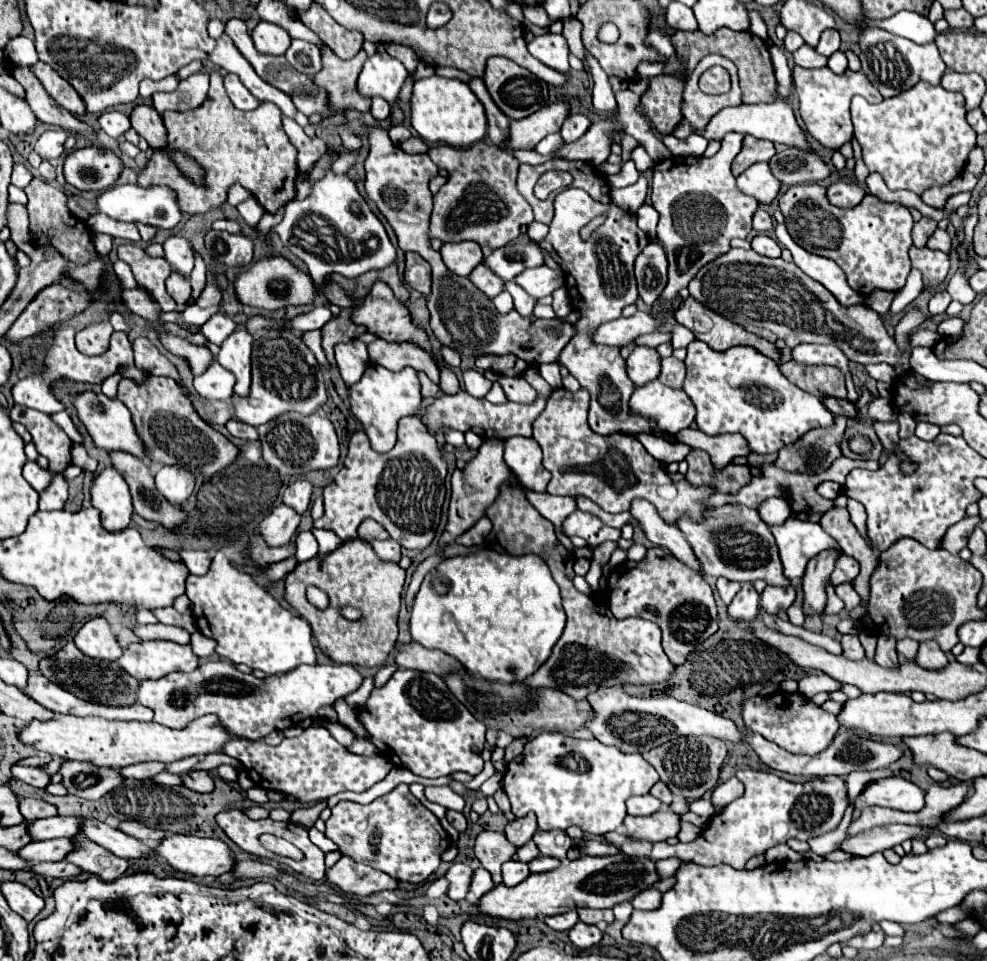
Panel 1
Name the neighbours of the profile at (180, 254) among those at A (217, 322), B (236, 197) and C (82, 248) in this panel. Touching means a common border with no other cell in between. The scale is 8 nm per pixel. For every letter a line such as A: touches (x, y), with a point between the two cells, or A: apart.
A: apart
B: apart
C: apart

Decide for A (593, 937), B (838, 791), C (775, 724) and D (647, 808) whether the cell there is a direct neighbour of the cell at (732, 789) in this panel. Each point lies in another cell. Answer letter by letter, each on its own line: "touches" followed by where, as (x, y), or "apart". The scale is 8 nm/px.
A: apart
B: touches (738, 796)
C: apart
D: apart

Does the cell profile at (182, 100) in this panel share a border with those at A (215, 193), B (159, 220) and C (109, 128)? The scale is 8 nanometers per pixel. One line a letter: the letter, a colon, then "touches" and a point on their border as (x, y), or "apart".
A: touches (192, 108)
B: apart
C: apart

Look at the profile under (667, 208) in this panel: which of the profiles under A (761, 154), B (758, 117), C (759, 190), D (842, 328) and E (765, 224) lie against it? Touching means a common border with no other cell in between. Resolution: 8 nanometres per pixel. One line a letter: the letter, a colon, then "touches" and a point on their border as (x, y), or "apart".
A: touches (735, 156)
B: touches (732, 132)
C: touches (744, 192)
D: touches (706, 264)
E: touches (752, 218)

